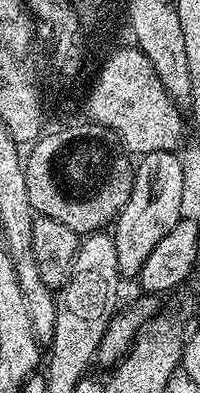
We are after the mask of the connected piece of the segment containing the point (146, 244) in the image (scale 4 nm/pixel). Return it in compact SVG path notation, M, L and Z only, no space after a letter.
M151 152L139 157L134 168L134 190L130 190L130 202L122 206L114 221L116 232L111 235L114 250L118 254L118 270L121 277L139 277L146 258L150 258L154 246L178 226L181 219L182 164L176 152Z

